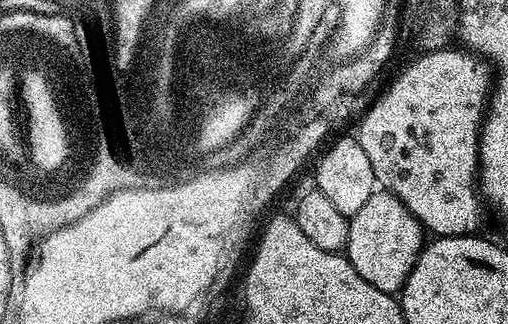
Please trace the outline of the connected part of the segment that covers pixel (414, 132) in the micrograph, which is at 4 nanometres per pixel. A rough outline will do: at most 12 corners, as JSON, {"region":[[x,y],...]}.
{"region":[[430,49],[367,109],[375,180],[434,237],[479,230],[492,67]]}

